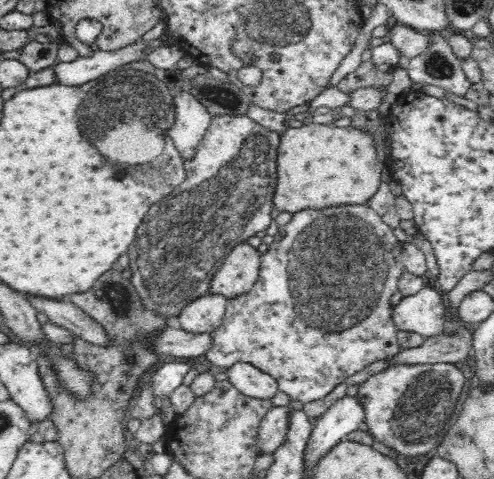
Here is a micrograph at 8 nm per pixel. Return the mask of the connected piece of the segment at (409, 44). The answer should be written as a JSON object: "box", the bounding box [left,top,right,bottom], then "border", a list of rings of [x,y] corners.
{"box":[386,24,432,58],"border":[[[397,24],[389,30],[386,41],[394,44],[398,52],[407,58],[416,58],[432,46],[432,35],[411,27]]]}

